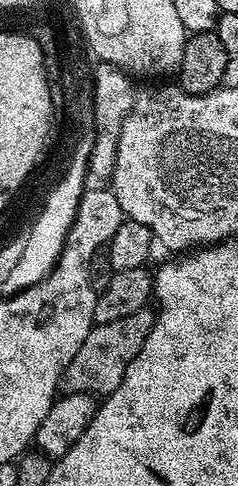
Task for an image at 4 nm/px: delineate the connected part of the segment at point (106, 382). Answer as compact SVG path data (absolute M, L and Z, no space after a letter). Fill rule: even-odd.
M149 307L136 310L136 314L128 314L128 318L116 318L116 322L95 324L88 338L84 338L76 350L76 358L68 362L62 372L60 388L63 393L89 392L95 398L105 398L120 386L124 378L124 370L140 354L140 346L144 346L144 338L154 325L155 313Z

